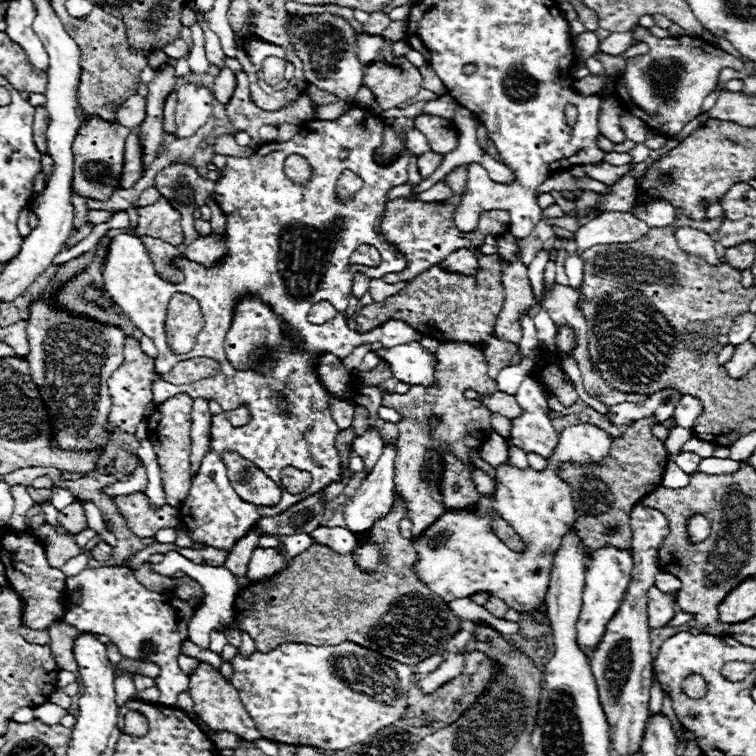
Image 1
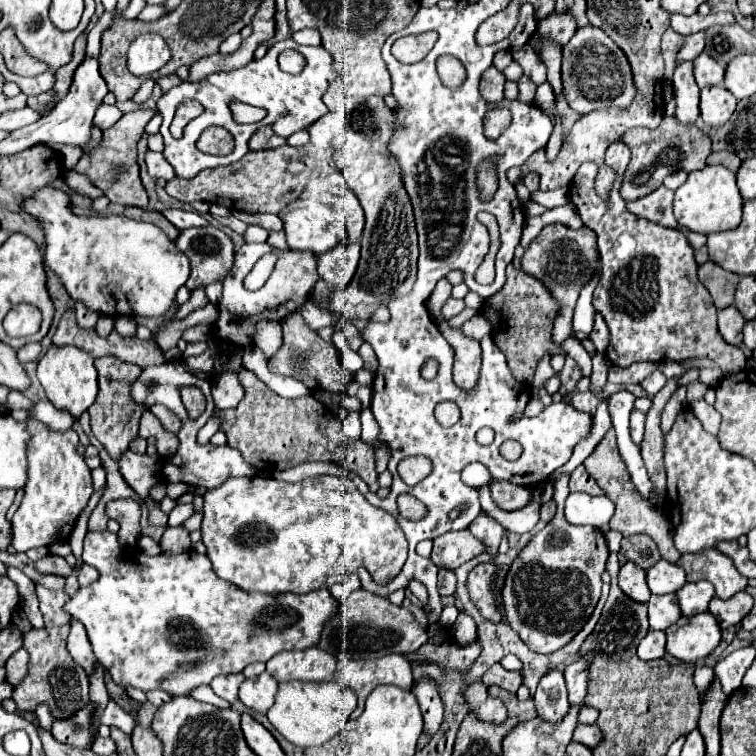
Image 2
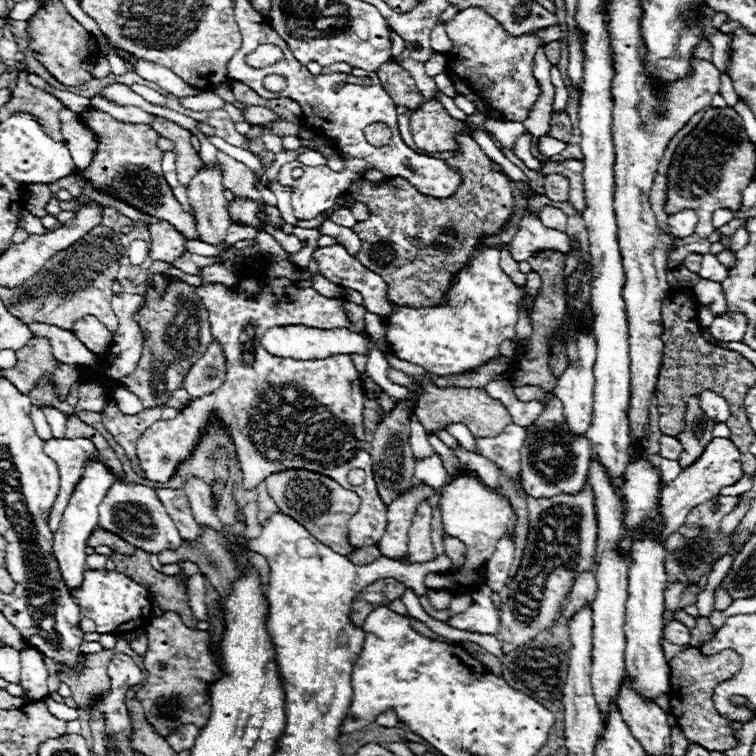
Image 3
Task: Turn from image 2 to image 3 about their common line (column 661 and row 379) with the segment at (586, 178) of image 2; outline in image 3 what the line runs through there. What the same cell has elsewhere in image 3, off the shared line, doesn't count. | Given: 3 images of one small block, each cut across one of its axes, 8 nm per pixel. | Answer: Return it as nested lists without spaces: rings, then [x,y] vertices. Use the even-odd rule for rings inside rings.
[[[262,270],[250,272],[260,286],[262,292],[258,298],[248,298],[244,294],[238,294],[234,288],[226,288],[224,284],[210,284],[210,286],[196,286],[196,294],[202,300],[202,306],[208,310],[210,316],[210,334],[218,340],[218,344],[224,350],[226,356],[226,380],[224,384],[214,390],[212,394],[190,402],[190,408],[180,410],[180,414],[172,420],[158,420],[154,426],[150,426],[140,440],[136,442],[136,456],[140,460],[140,468],[144,470],[146,478],[152,482],[166,484],[176,468],[190,458],[190,454],[196,450],[204,428],[214,418],[220,426],[224,426],[234,442],[236,458],[242,472],[242,486],[246,490],[256,488],[260,482],[264,482],[270,474],[282,472],[282,470],[308,470],[322,476],[328,476],[332,480],[338,480],[338,484],[346,490],[352,490],[360,496],[362,506],[360,510],[348,520],[348,540],[354,548],[364,546],[376,546],[386,530],[386,504],[380,500],[376,492],[374,472],[372,472],[372,460],[366,450],[362,450],[358,444],[360,440],[354,438],[352,432],[364,432],[364,388],[360,380],[360,372],[356,370],[350,354],[336,354],[328,358],[296,360],[294,358],[276,358],[266,354],[266,350],[260,344],[262,334],[272,326],[286,326],[286,324],[304,324],[310,328],[348,328],[360,336],[368,336],[364,314],[366,308],[360,304],[354,304],[346,298],[326,298],[318,294],[314,288],[300,288],[296,282],[290,282],[288,278],[270,278],[266,280]],[[352,468],[360,468],[366,472],[366,484],[352,486],[346,478],[346,474]]]

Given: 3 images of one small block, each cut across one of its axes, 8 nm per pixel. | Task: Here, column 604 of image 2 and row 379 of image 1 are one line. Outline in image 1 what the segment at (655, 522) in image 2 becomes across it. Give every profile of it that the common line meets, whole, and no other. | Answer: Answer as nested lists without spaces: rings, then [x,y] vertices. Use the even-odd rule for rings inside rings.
[[[444,342],[438,346],[438,366],[436,366],[436,386],[424,388],[424,386],[412,386],[406,394],[386,394],[384,392],[384,406],[390,406],[398,410],[400,422],[398,422],[398,452],[396,452],[396,488],[402,494],[402,498],[408,504],[408,518],[412,520],[412,532],[420,534],[424,528],[428,528],[444,510],[442,504],[442,490],[440,490],[440,480],[442,480],[442,470],[444,470],[444,452],[454,454],[464,466],[472,464],[472,458],[468,456],[468,450],[474,448],[480,452],[482,444],[486,442],[486,434],[490,430],[490,410],[482,406],[482,402],[476,400],[464,400],[462,392],[466,388],[476,390],[480,396],[490,396],[498,392],[496,380],[488,376],[488,364],[484,358],[484,348],[480,344],[470,344],[470,342]]]

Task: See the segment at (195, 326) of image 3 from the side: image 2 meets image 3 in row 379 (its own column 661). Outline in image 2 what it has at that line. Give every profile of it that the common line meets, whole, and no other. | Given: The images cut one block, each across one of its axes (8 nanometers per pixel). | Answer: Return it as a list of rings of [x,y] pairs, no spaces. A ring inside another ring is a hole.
[[[666,116],[656,130],[634,128],[628,130],[622,140],[632,150],[632,160],[624,174],[622,182],[622,198],[638,200],[654,192],[662,186],[664,178],[674,172],[694,172],[706,166],[706,158],[712,152],[712,142],[706,134],[702,134],[694,124],[682,124],[674,116]]]

